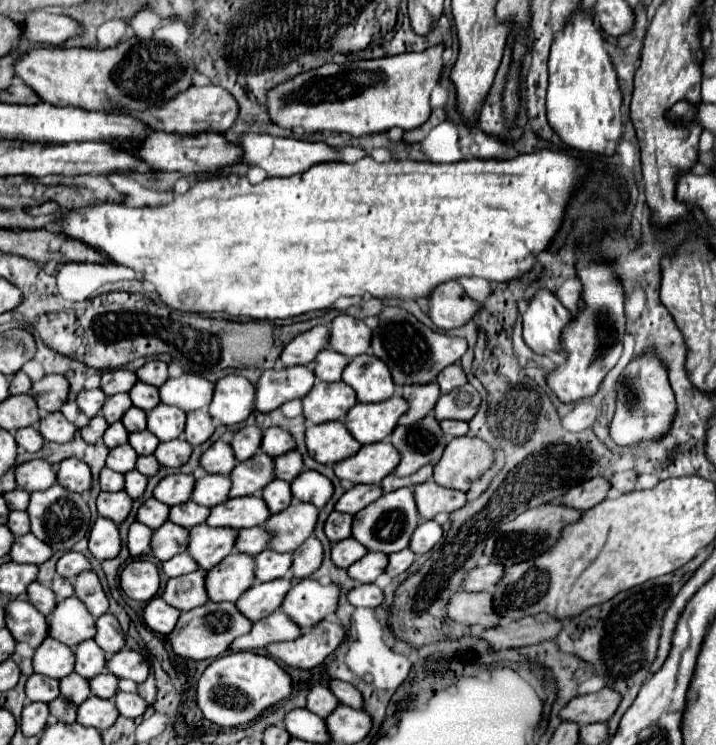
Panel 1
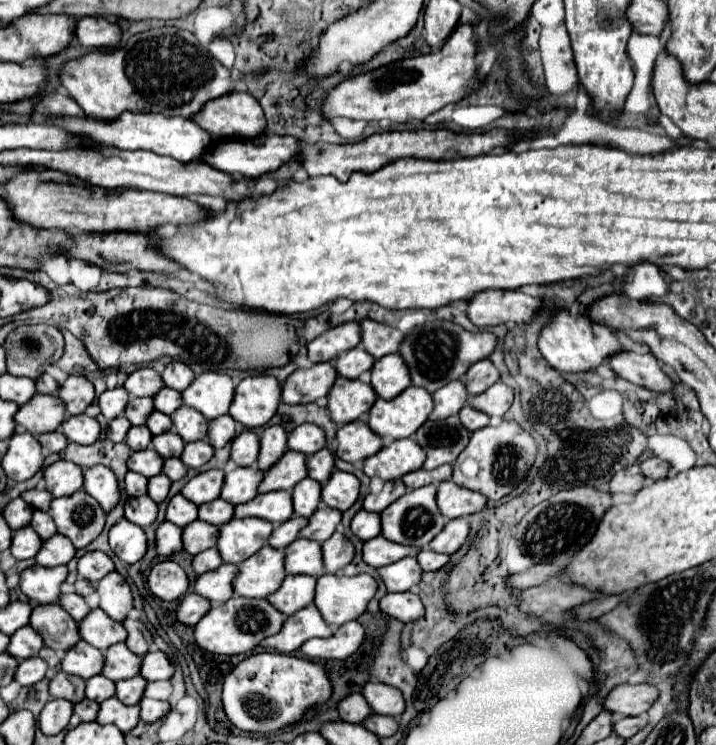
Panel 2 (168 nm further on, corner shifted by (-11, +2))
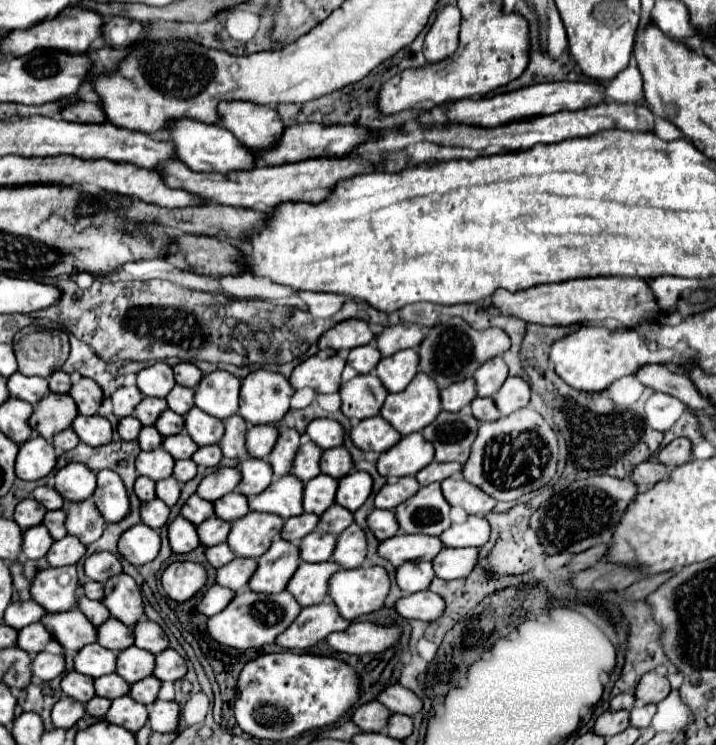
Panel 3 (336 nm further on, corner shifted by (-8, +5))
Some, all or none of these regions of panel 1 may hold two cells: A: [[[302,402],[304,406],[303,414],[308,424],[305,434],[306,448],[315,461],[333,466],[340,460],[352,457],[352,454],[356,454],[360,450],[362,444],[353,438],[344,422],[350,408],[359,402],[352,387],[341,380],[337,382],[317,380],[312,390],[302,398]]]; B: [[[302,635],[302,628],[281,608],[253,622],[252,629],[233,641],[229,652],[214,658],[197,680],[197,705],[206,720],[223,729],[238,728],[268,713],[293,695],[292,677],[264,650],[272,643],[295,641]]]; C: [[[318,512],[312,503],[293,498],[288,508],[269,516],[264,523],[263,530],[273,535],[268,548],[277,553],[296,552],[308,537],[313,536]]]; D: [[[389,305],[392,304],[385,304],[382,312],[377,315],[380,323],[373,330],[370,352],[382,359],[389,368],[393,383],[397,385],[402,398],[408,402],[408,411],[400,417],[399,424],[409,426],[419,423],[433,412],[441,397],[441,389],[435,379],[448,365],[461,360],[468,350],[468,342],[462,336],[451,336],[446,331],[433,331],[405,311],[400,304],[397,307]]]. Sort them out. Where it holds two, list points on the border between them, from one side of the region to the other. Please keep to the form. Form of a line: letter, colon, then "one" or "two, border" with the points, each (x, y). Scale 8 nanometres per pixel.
A: two, border (343, 421), (328, 420), (308, 425)
B: two, border (229, 652), (245, 649), (252, 651), (261, 650), (263, 652)
C: one
D: two, border (434, 382), (403, 385), (399, 390)

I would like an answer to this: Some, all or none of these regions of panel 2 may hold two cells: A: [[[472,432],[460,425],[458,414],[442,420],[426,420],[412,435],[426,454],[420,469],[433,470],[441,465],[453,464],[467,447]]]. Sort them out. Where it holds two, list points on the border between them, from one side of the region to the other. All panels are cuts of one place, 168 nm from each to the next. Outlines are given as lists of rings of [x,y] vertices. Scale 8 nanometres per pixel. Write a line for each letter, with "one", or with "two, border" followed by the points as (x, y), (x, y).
A: one

